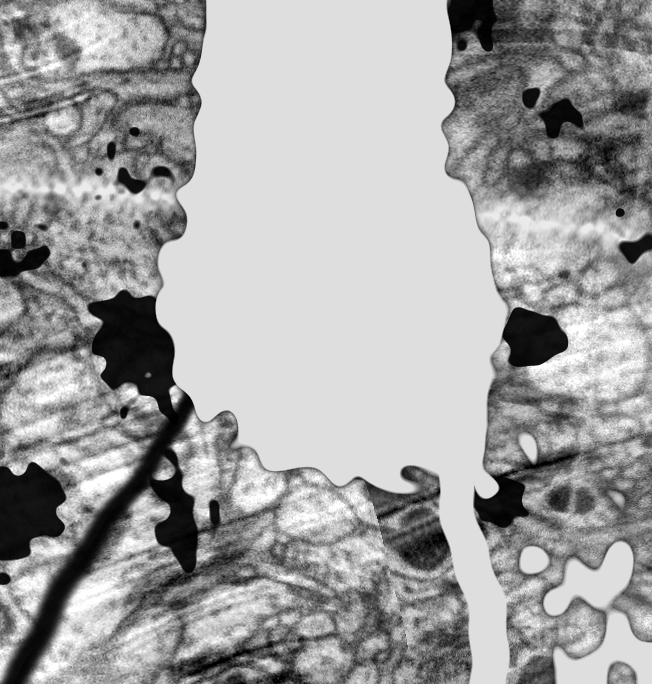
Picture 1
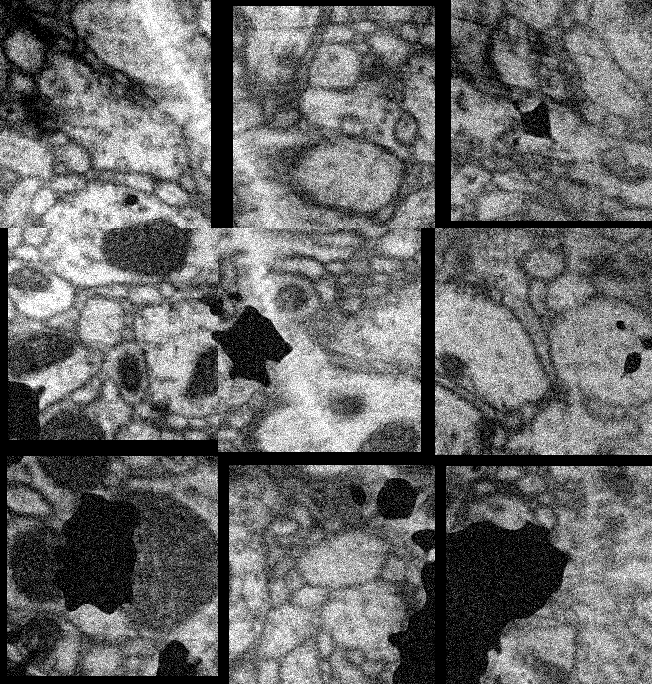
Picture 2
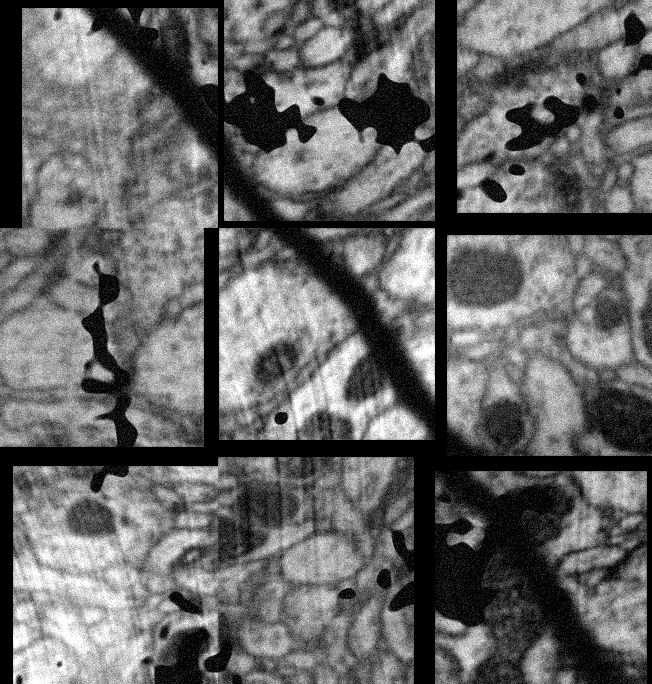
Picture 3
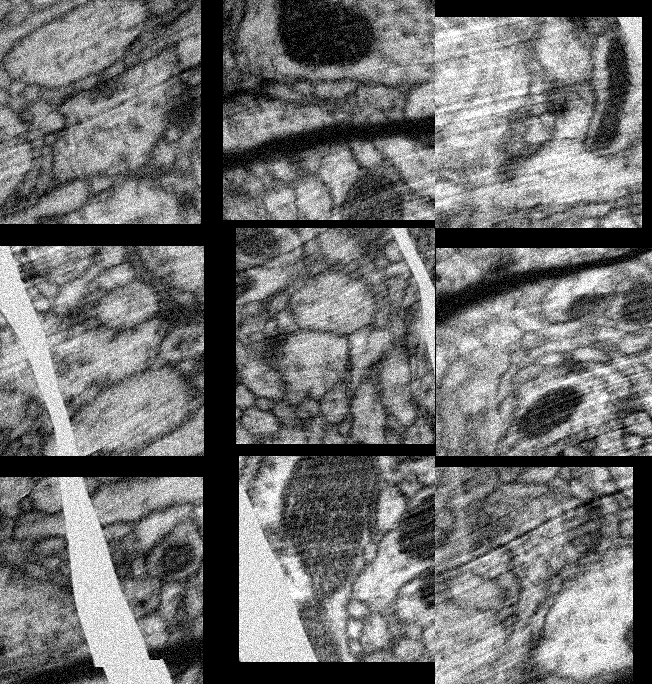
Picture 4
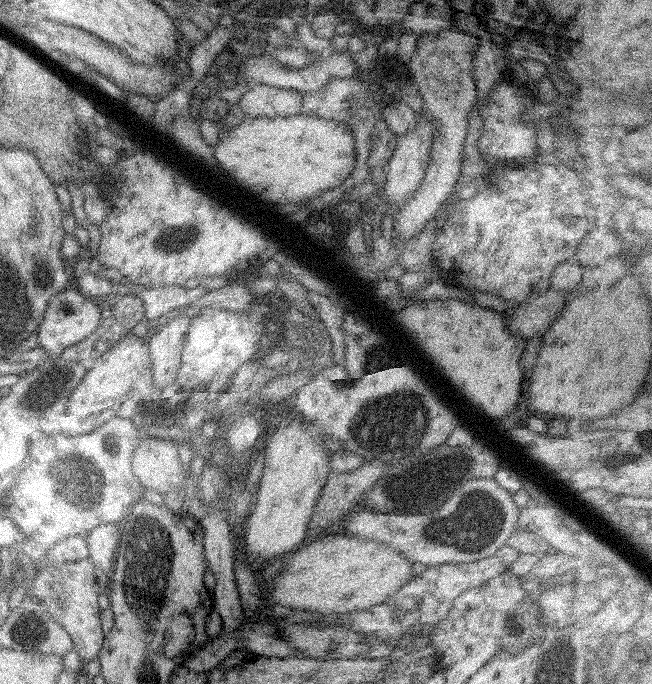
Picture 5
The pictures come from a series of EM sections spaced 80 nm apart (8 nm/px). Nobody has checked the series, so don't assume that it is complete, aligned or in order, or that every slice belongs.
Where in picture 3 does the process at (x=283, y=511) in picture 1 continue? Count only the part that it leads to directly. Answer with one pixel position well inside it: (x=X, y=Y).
(x=321, y=558)

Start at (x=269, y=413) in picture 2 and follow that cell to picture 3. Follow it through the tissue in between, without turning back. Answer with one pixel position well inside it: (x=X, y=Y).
(x=370, y=462)

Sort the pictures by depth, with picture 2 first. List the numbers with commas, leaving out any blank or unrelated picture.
2, 4, 3, 5, 1

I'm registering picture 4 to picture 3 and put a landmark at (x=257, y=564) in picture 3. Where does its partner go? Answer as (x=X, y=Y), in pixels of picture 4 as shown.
(x=259, y=308)

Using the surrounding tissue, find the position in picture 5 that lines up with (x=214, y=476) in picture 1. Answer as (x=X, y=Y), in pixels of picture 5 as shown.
(x=227, y=515)

